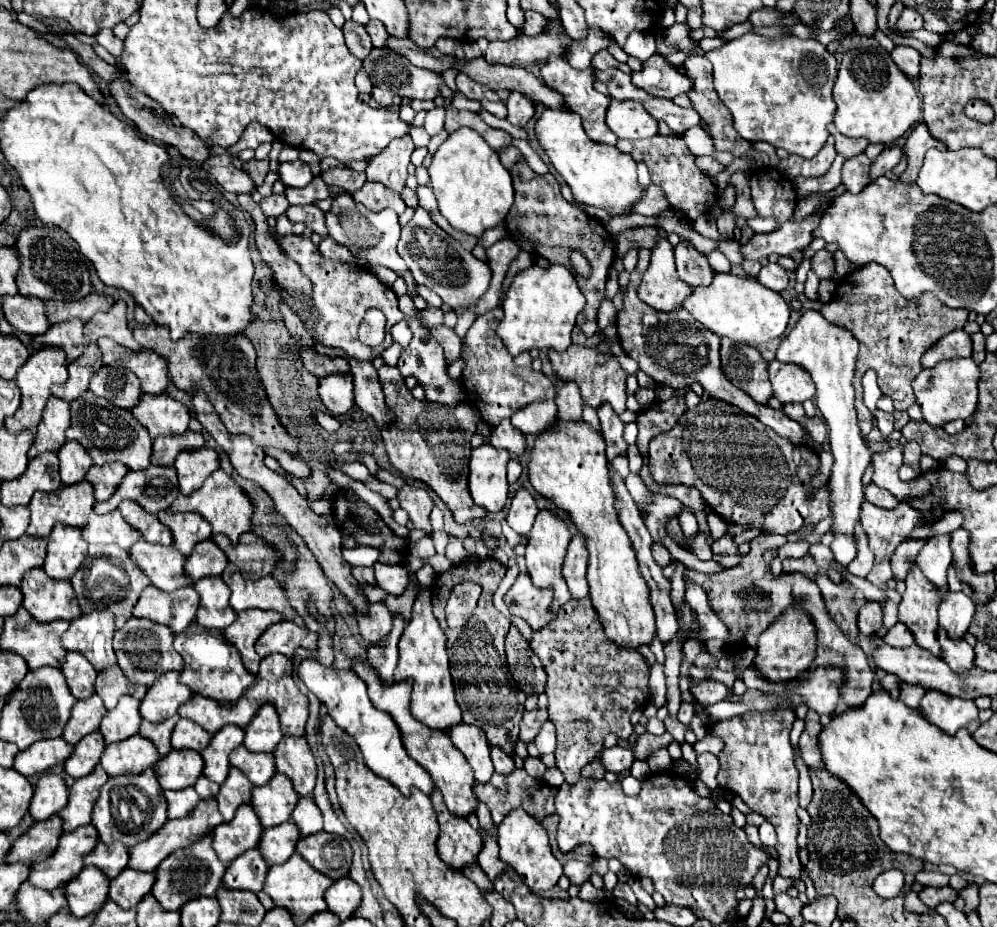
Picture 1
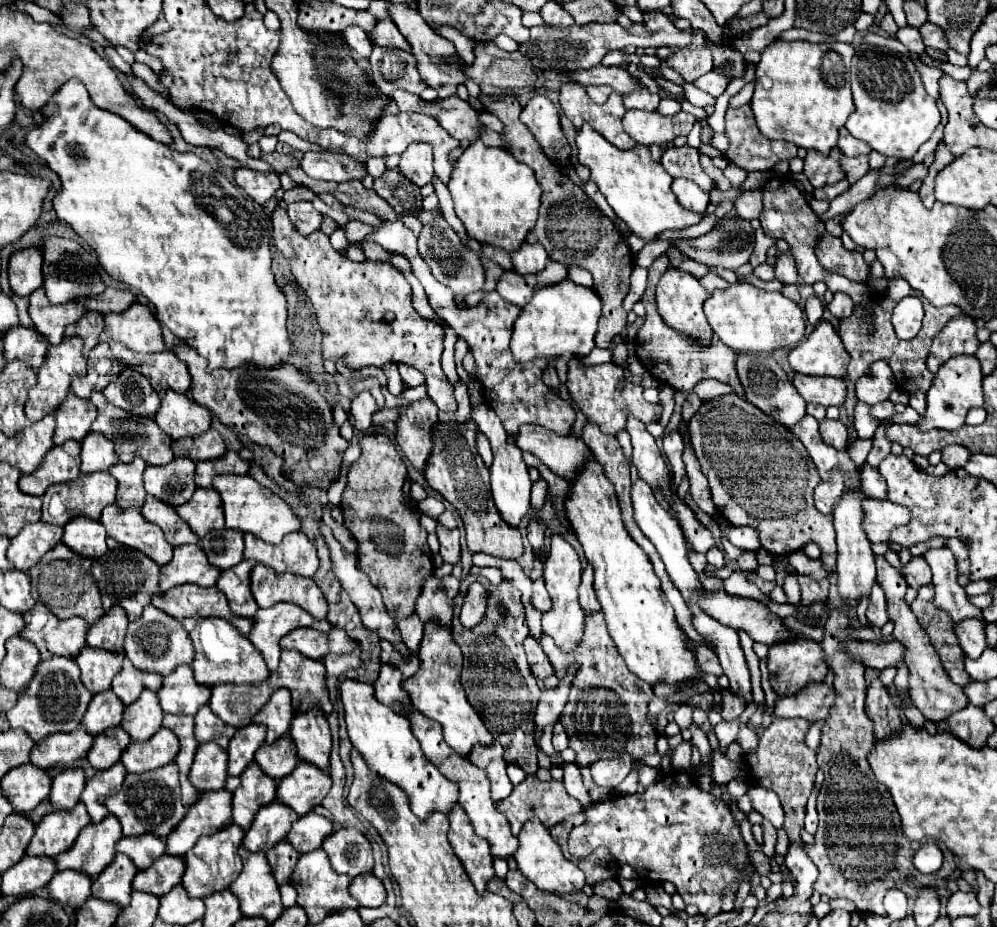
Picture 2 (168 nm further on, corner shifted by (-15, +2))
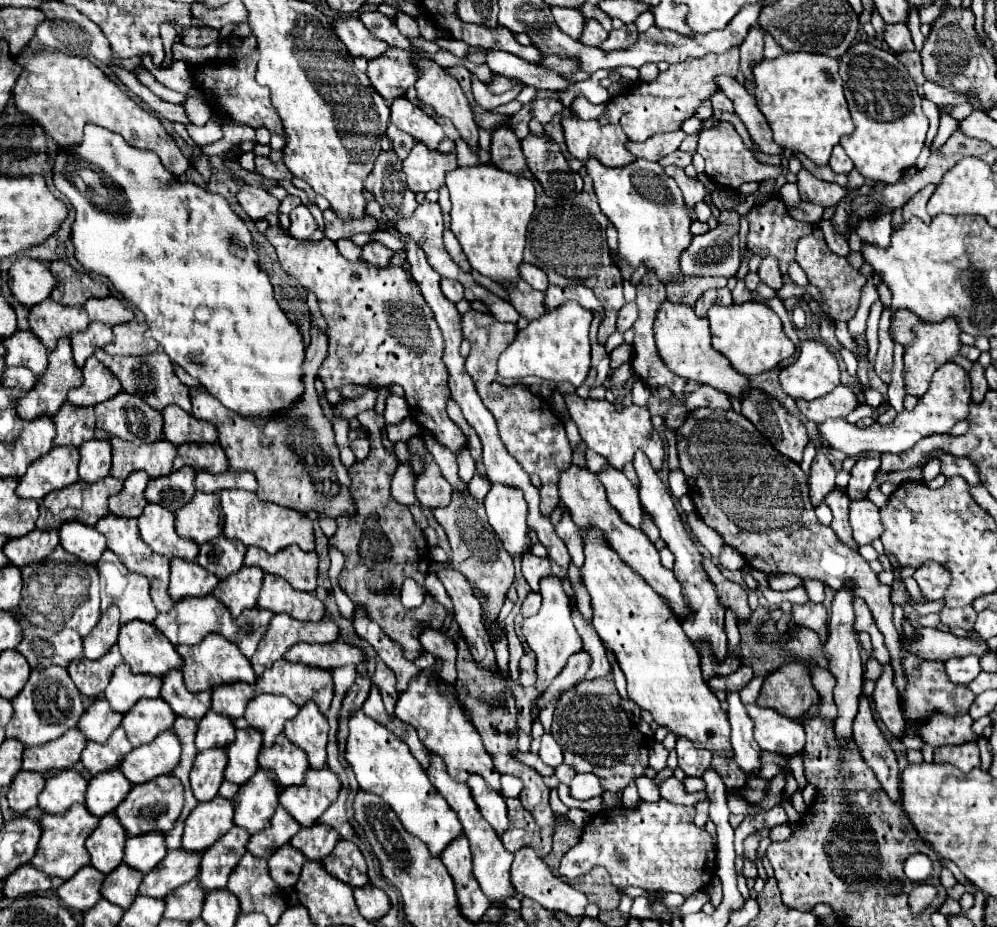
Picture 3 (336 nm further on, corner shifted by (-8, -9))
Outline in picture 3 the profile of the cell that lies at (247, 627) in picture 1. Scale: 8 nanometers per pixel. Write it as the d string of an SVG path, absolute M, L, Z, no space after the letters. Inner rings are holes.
M278 613L272 617L268 631L264 633L262 641L258 643L256 653L252 655L250 663L256 675L260 677L264 669L272 667L274 661L282 659L288 647L306 641L306 643L332 643L338 639L338 625L332 621L320 623L306 623L296 621L286 613Z

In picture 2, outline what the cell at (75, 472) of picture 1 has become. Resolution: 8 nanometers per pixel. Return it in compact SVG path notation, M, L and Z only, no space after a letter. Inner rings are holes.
M99 432L87 434L87 438L83 438L81 446L83 446L81 448L81 472L85 472L85 474L109 470L111 466L115 466L119 462L119 458L115 456L113 442Z

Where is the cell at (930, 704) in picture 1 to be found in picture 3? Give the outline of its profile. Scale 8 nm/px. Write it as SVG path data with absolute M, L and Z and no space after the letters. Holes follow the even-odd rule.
M968 741L962 745L944 745L934 749L934 761L940 763L952 763L960 771L970 771L974 767L980 767L980 749L976 741Z

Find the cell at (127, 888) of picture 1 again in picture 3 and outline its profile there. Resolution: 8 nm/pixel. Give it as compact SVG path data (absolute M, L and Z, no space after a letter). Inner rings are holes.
M176 849L152 869L152 873L144 875L144 881L140 883L140 895L148 895L152 899L164 899L168 893L172 893L176 887L192 881L196 877L196 869L200 865L198 853L186 853L182 849Z

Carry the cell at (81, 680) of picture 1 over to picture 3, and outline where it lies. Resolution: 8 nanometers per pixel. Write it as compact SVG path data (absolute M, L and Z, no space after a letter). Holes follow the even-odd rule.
M114 645L104 657L100 657L96 661L90 661L90 659L74 661L72 665L68 665L68 673L82 695L98 697L100 693L104 693L114 667L120 663L122 663L120 651Z

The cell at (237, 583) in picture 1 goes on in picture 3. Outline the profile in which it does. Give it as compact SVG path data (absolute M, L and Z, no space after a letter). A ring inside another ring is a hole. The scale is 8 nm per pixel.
M266 575L256 609L288 613L298 621L322 621L324 603L314 593L296 591L280 575Z

